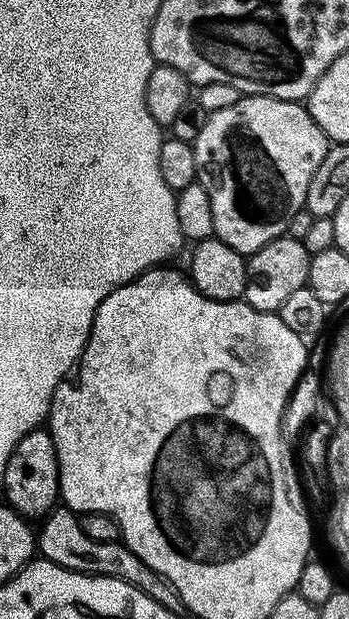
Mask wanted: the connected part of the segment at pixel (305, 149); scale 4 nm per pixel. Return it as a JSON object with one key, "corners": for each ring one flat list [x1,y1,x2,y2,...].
{"corners":[[242,95,241,100,235,102,233,106,226,109,215,110,209,113,207,122,203,126,203,131,199,133,199,138,194,142,195,166,197,167,196,183,201,184,207,190,207,198,211,198,211,214,215,214,215,226,213,227,216,239,227,242,231,250,241,253,248,258,253,253,259,251,267,242,271,242,276,236,284,236,289,231,291,218,300,208,304,208,307,198,307,186,311,186,311,178,315,170,319,170,319,162,329,153,331,141,325,135,325,131,309,117,308,111,296,100,280,100,274,96,246,96]]}

